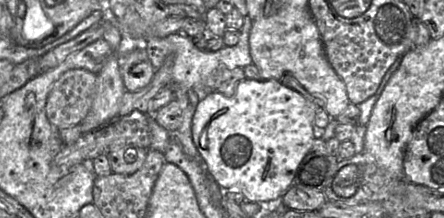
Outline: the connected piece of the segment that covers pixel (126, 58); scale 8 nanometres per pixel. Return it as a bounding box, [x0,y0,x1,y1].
[119,48,154,91]

